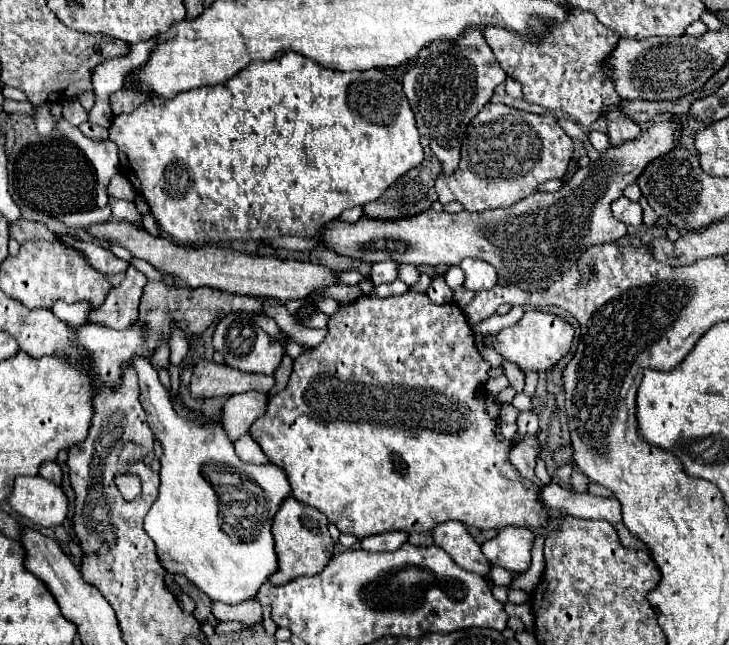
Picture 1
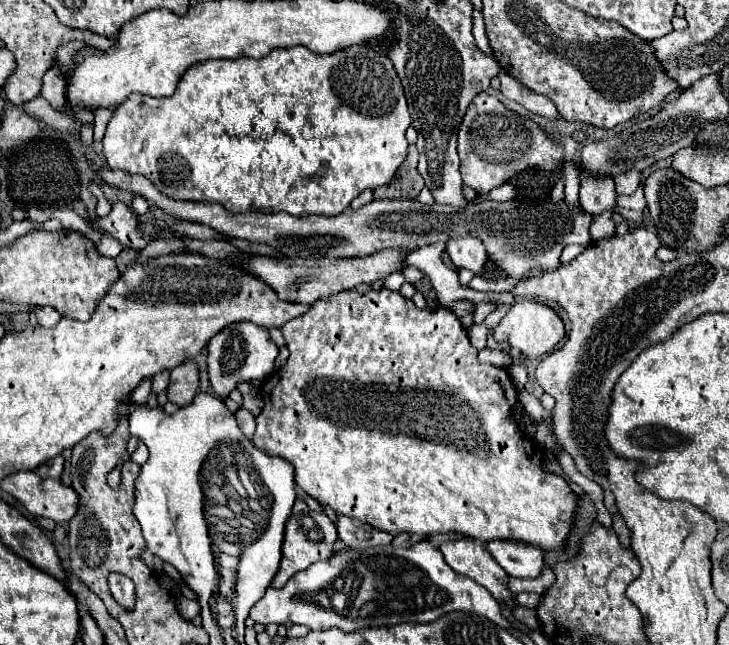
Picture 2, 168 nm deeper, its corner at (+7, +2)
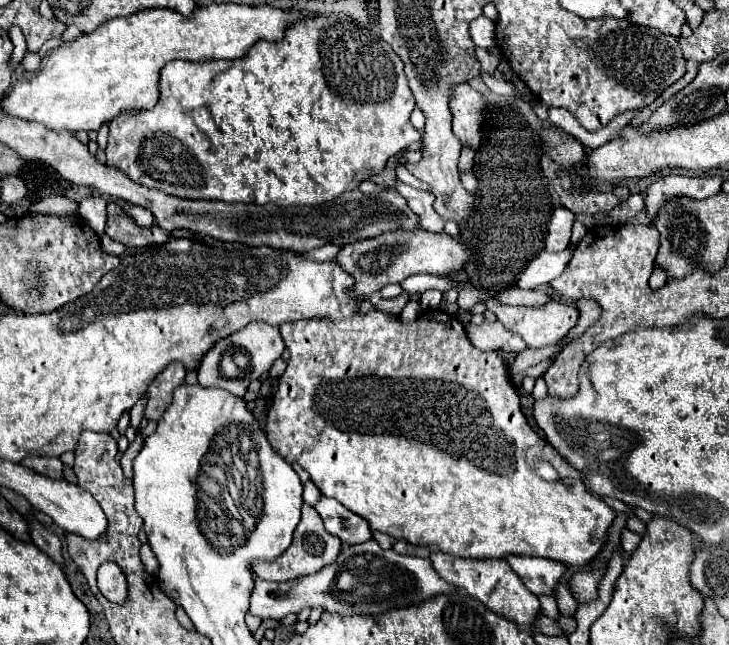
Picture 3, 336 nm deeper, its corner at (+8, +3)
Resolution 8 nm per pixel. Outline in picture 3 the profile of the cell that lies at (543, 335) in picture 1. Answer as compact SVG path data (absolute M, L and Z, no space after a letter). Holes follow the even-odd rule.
M486 301L488 309L496 313L498 321L512 333L518 333L528 347L548 347L556 345L560 339L568 335L568 331L576 325L578 321L578 309L574 305L558 303L558 301L548 301L542 307L510 307L510 305L500 305L500 301Z

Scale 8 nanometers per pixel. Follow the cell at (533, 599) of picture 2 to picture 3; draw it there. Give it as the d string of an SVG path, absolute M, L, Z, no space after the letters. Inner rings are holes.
M538 595L538 599L540 599L540 611L542 611L542 615L546 615L546 617L550 617L550 619L556 619L560 613L558 613L558 605L556 605L556 601L552 599L552 597L542 597L542 595Z

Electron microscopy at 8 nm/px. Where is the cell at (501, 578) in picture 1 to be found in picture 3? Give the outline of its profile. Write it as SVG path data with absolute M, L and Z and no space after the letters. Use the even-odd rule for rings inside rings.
M558 583L553 597L557 601L558 608L562 615L575 614L578 604L576 603L576 600L572 597L572 594L570 593L569 589L564 585L564 583Z

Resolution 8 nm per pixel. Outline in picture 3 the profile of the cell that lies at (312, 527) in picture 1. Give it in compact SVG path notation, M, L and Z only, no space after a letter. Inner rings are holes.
M302 505L302 519L298 523L298 529L294 531L294 541L290 545L290 549L286 549L286 553L282 553L274 563L264 563L258 561L254 563L254 575L266 581L290 581L302 575L310 575L320 571L322 567L334 563L336 555L340 553L340 539L326 533L324 525L322 525L322 517L318 517L318 511L310 505Z

